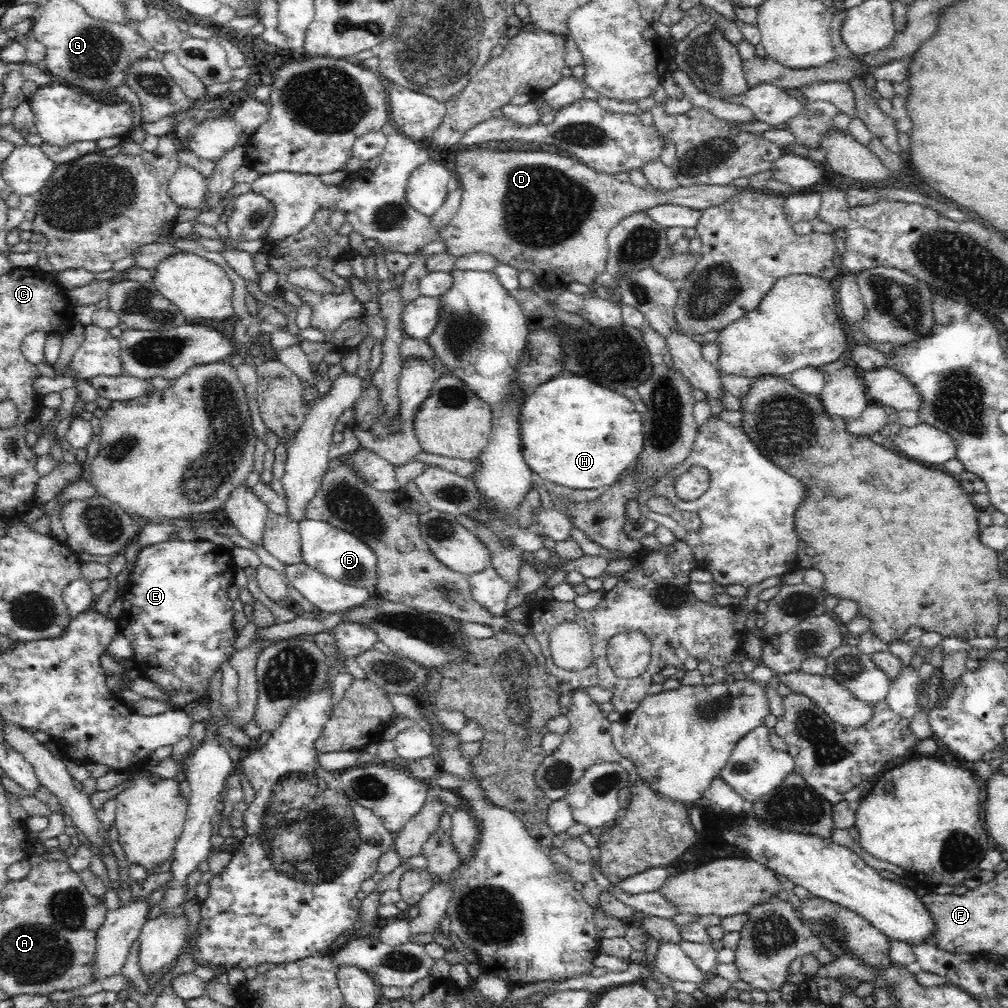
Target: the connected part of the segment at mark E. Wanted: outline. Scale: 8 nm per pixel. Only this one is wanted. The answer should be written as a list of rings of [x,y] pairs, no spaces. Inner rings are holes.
[[[170,539],[145,546],[138,554],[138,560],[136,560],[134,569],[130,572],[126,586],[119,596],[122,601],[122,615],[117,618],[119,632],[122,632],[122,634],[128,638],[128,641],[130,641],[130,645],[134,648],[134,658],[140,658],[138,662],[142,662],[142,664],[136,664],[135,669],[139,672],[141,678],[155,682],[155,686],[160,690],[164,690],[164,692],[168,692],[168,694],[194,690],[194,692],[198,692],[198,698],[200,698],[200,700],[210,700],[208,692],[210,692],[210,678],[212,678],[212,674],[216,674],[216,672],[220,670],[220,664],[222,664],[222,662],[229,662],[230,658],[232,658],[232,654],[235,654],[234,642],[237,638],[233,620],[235,611],[233,610],[233,601],[230,600],[228,596],[228,588],[234,585],[235,574],[238,567],[236,567],[234,558],[232,557],[232,548],[216,545],[204,539],[193,541]]]

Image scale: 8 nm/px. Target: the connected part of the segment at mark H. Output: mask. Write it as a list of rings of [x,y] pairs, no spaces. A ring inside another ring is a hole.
[[[562,372],[554,376],[554,378],[544,381],[540,386],[535,388],[534,392],[530,392],[530,394],[526,396],[522,411],[520,412],[520,439],[522,439],[524,460],[526,460],[526,464],[530,466],[530,469],[533,470],[536,477],[539,476],[550,484],[580,490],[599,489],[602,491],[604,488],[613,485],[614,482],[619,480],[620,474],[622,474],[630,464],[639,460],[640,453],[644,448],[642,417],[641,414],[634,409],[634,402],[628,400],[626,396],[620,396],[620,394],[614,392],[614,390],[608,390],[608,388],[604,388],[604,386],[594,384],[594,382],[588,380],[586,376],[574,376],[574,374],[568,374],[568,372]]]

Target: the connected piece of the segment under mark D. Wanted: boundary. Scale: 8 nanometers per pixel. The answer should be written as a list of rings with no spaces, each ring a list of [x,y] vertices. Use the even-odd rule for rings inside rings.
[[[488,149],[470,150],[470,152],[460,152],[458,158],[456,158],[456,172],[460,176],[460,187],[462,187],[462,202],[460,202],[460,208],[458,213],[441,229],[439,232],[439,238],[445,244],[445,251],[455,258],[460,258],[464,254],[472,254],[473,252],[480,252],[483,254],[491,254],[496,258],[499,264],[507,264],[514,267],[519,272],[531,272],[536,279],[536,284],[550,288],[568,288],[569,284],[586,284],[586,286],[592,286],[592,282],[595,282],[604,272],[607,263],[607,256],[609,253],[609,244],[607,241],[608,235],[612,228],[615,228],[624,218],[631,216],[635,213],[642,213],[643,210],[649,208],[673,204],[680,207],[694,208],[700,210],[710,208],[712,205],[719,205],[720,203],[728,200],[732,195],[740,193],[742,191],[752,190],[751,187],[738,187],[733,183],[726,186],[718,185],[694,185],[694,186],[680,186],[678,185],[673,189],[655,189],[652,185],[648,184],[644,187],[635,186],[633,183],[622,182],[614,179],[612,175],[598,172],[596,169],[585,166],[582,162],[579,162],[572,157],[566,158],[566,156],[559,156],[558,154],[552,154],[552,152],[501,152]]]

